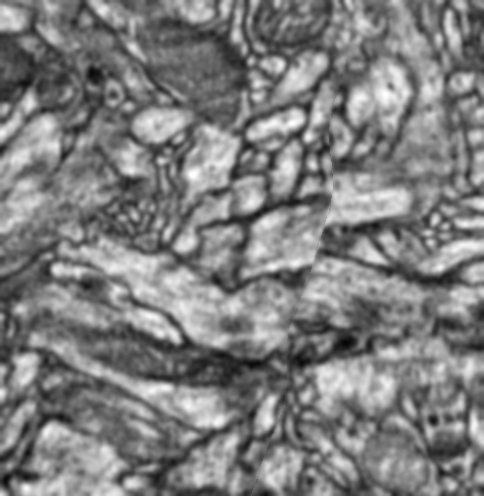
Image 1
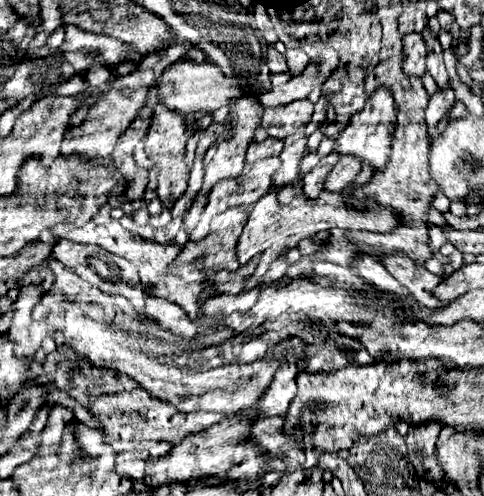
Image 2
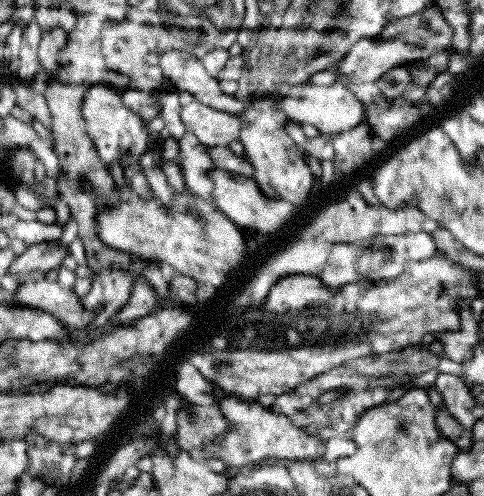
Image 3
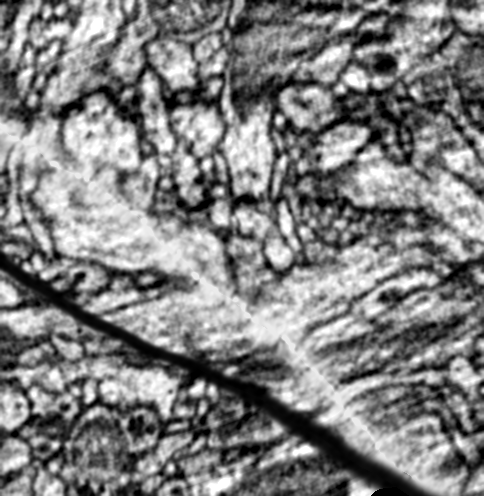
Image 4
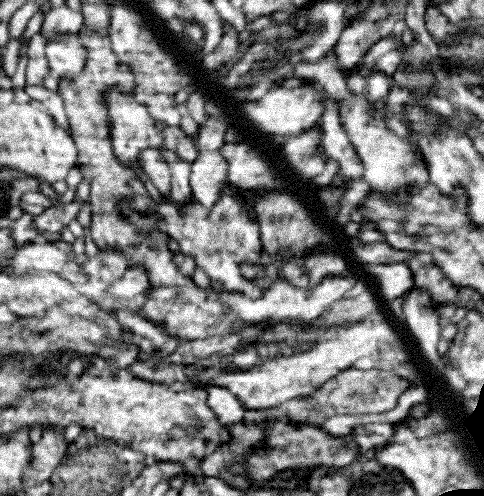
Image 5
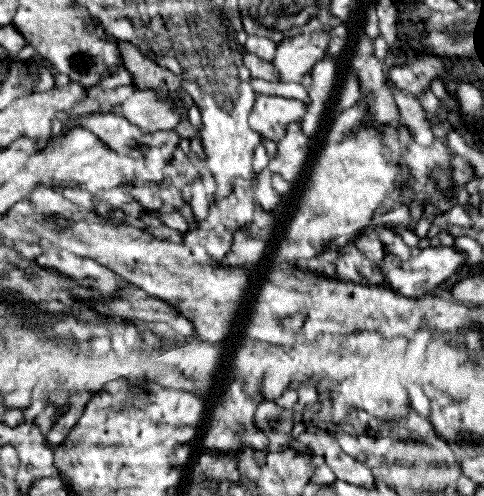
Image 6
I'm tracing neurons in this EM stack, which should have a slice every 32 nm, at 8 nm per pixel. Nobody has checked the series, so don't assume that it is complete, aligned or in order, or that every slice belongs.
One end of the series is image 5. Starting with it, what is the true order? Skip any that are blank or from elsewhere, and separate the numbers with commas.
5, 2, 3, 1, 4, 6

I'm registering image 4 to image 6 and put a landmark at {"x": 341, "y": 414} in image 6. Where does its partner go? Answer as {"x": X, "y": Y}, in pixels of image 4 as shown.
{"x": 163, "y": 407}

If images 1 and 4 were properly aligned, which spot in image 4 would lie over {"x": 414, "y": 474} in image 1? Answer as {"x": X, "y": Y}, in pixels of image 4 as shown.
{"x": 84, "y": 458}

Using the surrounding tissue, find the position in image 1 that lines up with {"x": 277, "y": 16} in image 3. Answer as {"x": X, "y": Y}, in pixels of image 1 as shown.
{"x": 207, "y": 44}

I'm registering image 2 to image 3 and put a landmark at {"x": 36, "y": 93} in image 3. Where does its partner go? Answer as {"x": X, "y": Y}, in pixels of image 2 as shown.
{"x": 435, "y": 90}

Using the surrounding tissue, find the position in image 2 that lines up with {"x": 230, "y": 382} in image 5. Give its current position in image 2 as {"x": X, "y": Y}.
{"x": 273, "y": 369}

